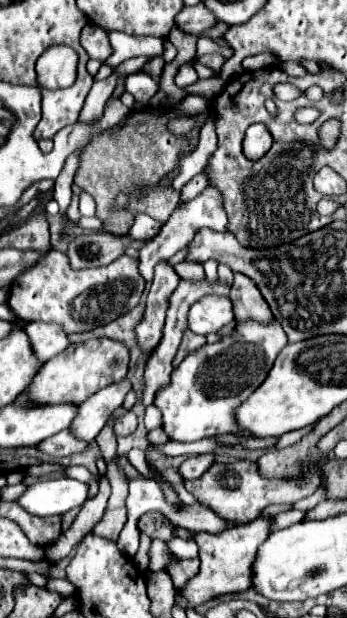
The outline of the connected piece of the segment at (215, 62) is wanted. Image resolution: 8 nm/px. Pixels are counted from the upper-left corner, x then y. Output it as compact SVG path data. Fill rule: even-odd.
M215 53L199 57L198 62L212 68L219 75L225 58L222 55Z

